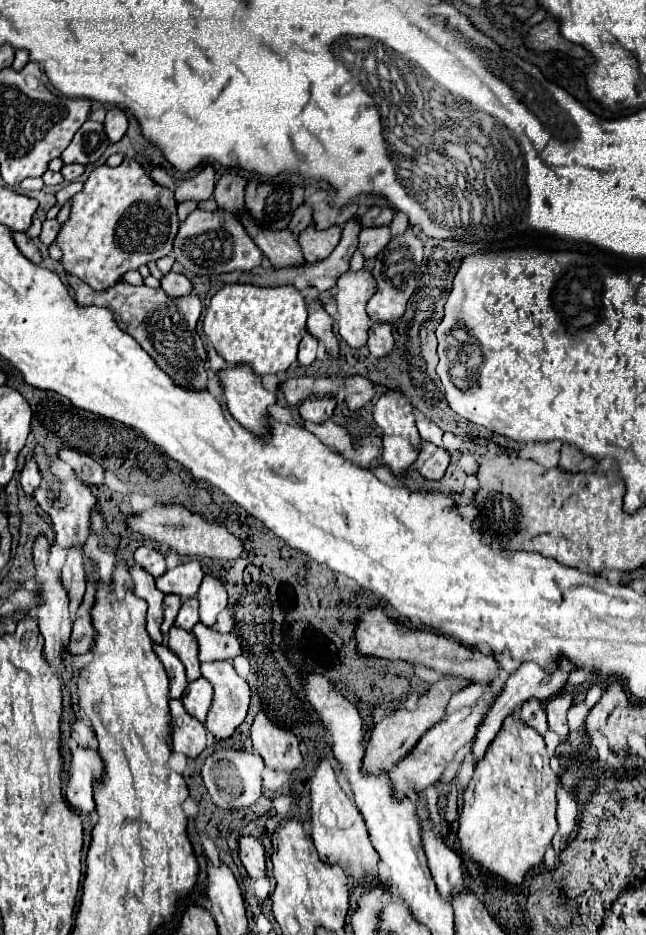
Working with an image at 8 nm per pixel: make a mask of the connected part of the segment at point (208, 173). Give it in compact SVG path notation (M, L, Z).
M154 166L150 170L152 180L172 188L178 202L182 202L182 200L198 200L198 202L208 200L214 192L216 172L214 172L212 166L194 170L190 176L184 176L184 178L178 178L178 176L172 176L172 174L174 172L166 170L164 166Z

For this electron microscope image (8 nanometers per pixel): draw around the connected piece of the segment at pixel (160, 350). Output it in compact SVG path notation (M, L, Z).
M68 276L68 284L72 288L76 288L76 302L82 304L82 306L102 306L102 308L108 308L114 318L118 320L118 326L122 330L126 330L130 336L134 336L140 346L154 358L154 362L176 382L176 384L182 384L182 386L188 386L188 388L206 388L206 378L208 378L208 372L204 370L204 362L206 362L206 350L202 346L202 340L200 340L200 334L196 332L196 322L198 322L198 316L200 316L200 298L196 292L188 294L188 296L180 296L180 300L168 300L168 294L162 292L162 288L148 288L148 286L132 286L132 284L126 284L126 282L120 282L120 284L114 284L114 288L108 288L104 292L96 292L92 288L88 288L88 284L84 284L80 278L76 276Z

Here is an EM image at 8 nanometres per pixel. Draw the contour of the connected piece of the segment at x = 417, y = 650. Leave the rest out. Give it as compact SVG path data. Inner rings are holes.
M368 610L362 616L358 616L358 624L354 630L356 638L356 650L362 656L376 656L376 658L386 658L386 660L406 660L410 664L424 664L428 668L438 670L440 674L446 676L456 676L456 678L468 678L472 682L486 682L498 676L498 662L494 656L484 656L474 648L468 648L448 636L434 634L430 630L416 630L410 634L402 632L398 622L394 622L390 616L386 616L382 610Z

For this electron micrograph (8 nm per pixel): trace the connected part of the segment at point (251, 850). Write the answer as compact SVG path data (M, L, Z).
M242 836L238 844L240 844L238 854L248 876L250 878L266 876L266 856L264 856L264 846L260 846L260 840L256 836Z

